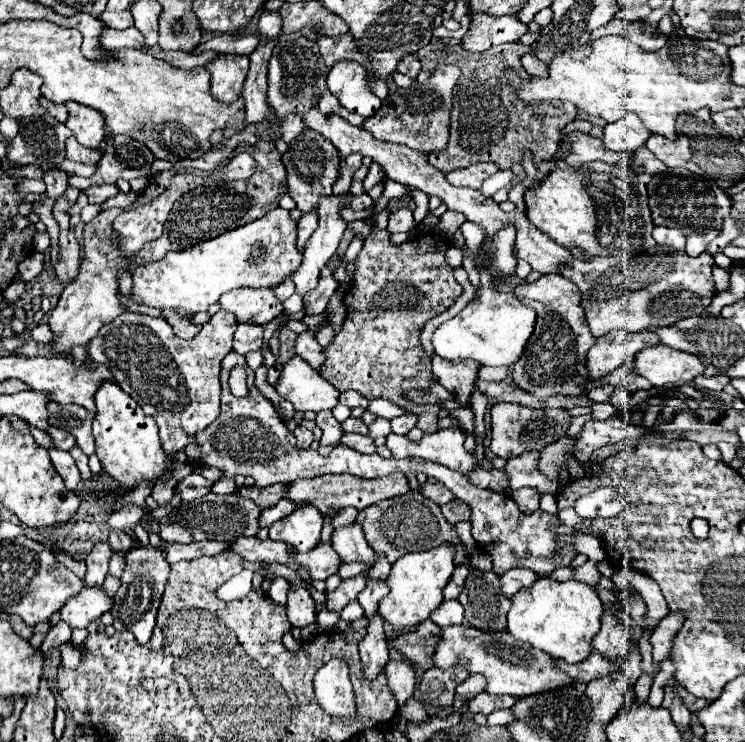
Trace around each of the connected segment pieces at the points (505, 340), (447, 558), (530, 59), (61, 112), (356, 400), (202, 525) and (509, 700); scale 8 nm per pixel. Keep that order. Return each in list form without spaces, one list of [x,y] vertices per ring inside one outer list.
[[[478,270],[480,272],[480,286],[478,286],[478,296],[474,302],[470,302],[456,318],[444,322],[432,336],[432,344],[436,354],[440,354],[442,358],[448,360],[474,360],[482,366],[512,366],[514,362],[518,362],[526,342],[530,340],[532,332],[534,332],[534,324],[536,324],[536,312],[528,306],[524,306],[512,292],[490,292],[490,288],[486,288],[486,270]]]
[[[450,544],[402,556],[392,564],[392,572],[386,580],[390,592],[378,604],[380,616],[394,628],[394,632],[414,630],[420,622],[424,622],[430,616],[430,612],[434,612],[442,604],[444,600],[442,590],[448,584],[452,572],[454,572],[454,548],[450,548]]]
[[[532,52],[526,53],[524,56],[522,56],[521,63],[525,71],[531,76],[548,76],[547,65],[538,60],[538,58],[536,58],[536,55]]]
[[[40,98],[40,102],[42,102],[42,106],[44,106],[58,122],[66,122],[68,112],[66,112],[66,106],[64,106],[64,104],[54,104],[54,102],[46,100],[46,98]]]
[[[354,390],[342,392],[342,394],[340,394],[340,404],[346,404],[348,408],[354,408],[354,406],[362,406],[362,408],[368,408],[368,400],[366,400],[362,394],[354,392]]]
[[[206,494],[202,498],[190,500],[190,502],[180,502],[178,510],[172,514],[164,516],[160,520],[160,538],[164,542],[180,542],[180,544],[190,544],[194,540],[226,540],[232,542],[236,538],[244,536],[256,536],[258,532],[258,520],[260,520],[262,510],[250,500],[242,498],[238,494]]]
[[[482,692],[478,696],[474,696],[470,700],[470,712],[472,714],[490,714],[494,710],[500,710],[500,708],[512,708],[518,700],[514,700],[514,696],[490,696],[488,692]]]

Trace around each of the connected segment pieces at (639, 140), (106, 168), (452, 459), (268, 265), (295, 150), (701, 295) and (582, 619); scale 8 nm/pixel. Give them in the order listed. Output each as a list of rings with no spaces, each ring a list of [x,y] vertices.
[[[626,114],[620,120],[604,126],[604,146],[612,152],[632,154],[650,138],[650,130],[634,114]]]
[[[130,136],[108,138],[102,160],[96,166],[96,172],[90,178],[70,176],[68,184],[86,190],[98,184],[116,184],[118,180],[132,180],[140,176],[150,176],[150,166],[154,154],[138,140]]]
[[[458,428],[426,434],[420,442],[410,442],[404,436],[390,434],[386,444],[394,458],[424,458],[462,474],[470,474],[476,466],[476,458],[464,450],[464,434]]]
[[[274,208],[274,212],[268,212],[262,220],[254,220],[190,250],[168,252],[162,262],[136,268],[132,272],[132,298],[152,308],[186,308],[196,314],[208,310],[224,292],[234,288],[276,288],[284,278],[292,276],[294,268],[302,262],[296,236],[298,222],[292,220],[288,210]]]
[[[310,128],[302,130],[298,138],[288,144],[288,150],[282,154],[282,160],[288,170],[288,194],[296,200],[300,212],[310,212],[318,206],[318,196],[328,196],[338,178],[338,162],[340,156],[334,152],[334,144],[326,140],[320,132]]]
[[[656,246],[634,260],[602,258],[582,262],[574,258],[574,268],[562,268],[562,276],[580,288],[586,322],[598,338],[612,330],[642,332],[664,328],[686,316],[700,314],[714,298],[712,266],[714,258],[710,252],[692,258],[684,250]]]
[[[538,578],[532,588],[522,590],[512,598],[512,608],[508,612],[508,632],[554,658],[566,660],[568,664],[578,664],[592,652],[592,638],[600,630],[602,612],[602,602],[592,586],[574,580],[556,582]]]

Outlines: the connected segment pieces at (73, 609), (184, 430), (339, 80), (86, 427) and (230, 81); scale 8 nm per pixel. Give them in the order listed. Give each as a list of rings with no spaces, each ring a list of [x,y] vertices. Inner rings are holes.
[[[84,586],[76,596],[72,596],[60,610],[62,620],[70,624],[70,628],[86,628],[90,622],[100,618],[104,612],[110,612],[114,606],[114,598],[106,594],[102,586]]]
[[[220,310],[194,340],[182,340],[164,318],[124,312],[100,328],[86,352],[92,362],[106,364],[120,388],[156,420],[164,450],[176,454],[220,414],[220,364],[232,350],[236,326],[234,316]]]
[[[354,62],[336,64],[328,74],[328,90],[348,112],[370,118],[380,110],[382,100],[376,98],[366,84],[366,70]]]
[[[50,404],[50,424],[62,430],[68,430],[72,436],[76,436],[78,448],[82,448],[84,454],[94,454],[96,452],[96,444],[94,444],[94,436],[92,436],[92,420],[94,414],[90,414],[86,408],[76,406],[76,404]]]
[[[218,54],[210,64],[206,64],[206,70],[212,76],[210,92],[214,98],[238,98],[248,74],[248,56]]]

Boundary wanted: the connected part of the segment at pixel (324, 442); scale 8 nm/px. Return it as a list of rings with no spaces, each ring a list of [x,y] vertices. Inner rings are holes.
[[[320,412],[316,416],[316,424],[324,432],[320,438],[320,446],[336,446],[340,442],[340,438],[344,436],[342,424],[332,416],[332,412]]]

